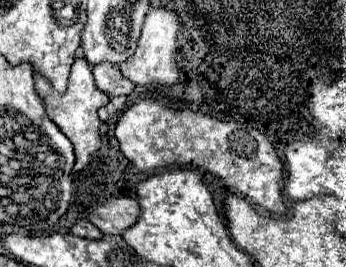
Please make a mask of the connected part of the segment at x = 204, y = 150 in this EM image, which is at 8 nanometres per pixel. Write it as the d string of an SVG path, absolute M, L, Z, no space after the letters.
M143 99L129 107L115 125L121 153L145 173L169 165L197 165L227 181L229 187L267 207L271 213L285 213L279 193L283 163L273 145L257 129L238 121L221 121L213 115L191 109L175 109L157 99Z

